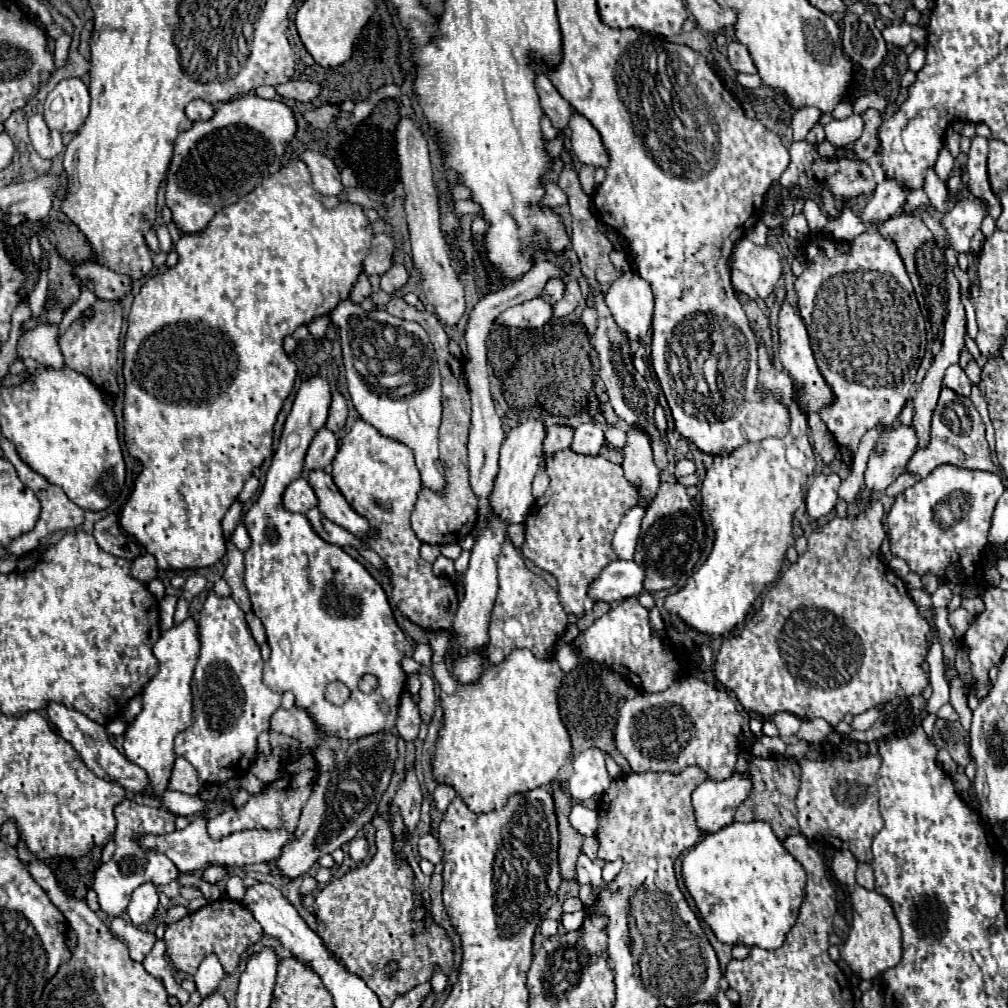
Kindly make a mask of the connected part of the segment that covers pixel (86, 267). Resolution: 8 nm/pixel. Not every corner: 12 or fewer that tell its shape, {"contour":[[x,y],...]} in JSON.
{"contour":[[98,262],[74,264],[82,286],[100,300],[122,300],[132,278]]}

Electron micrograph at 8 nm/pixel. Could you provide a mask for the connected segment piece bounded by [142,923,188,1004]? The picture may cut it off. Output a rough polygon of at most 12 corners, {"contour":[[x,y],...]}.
{"contour":[[166,924],[156,928],[156,944],[144,958],[144,968],[160,978],[170,994],[182,1004],[188,992],[174,982],[164,958]]}

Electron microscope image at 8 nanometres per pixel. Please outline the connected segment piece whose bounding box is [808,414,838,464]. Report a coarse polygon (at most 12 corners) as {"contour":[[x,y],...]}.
{"contour":[[818,414],[808,416],[814,450],[830,464],[838,444]]}

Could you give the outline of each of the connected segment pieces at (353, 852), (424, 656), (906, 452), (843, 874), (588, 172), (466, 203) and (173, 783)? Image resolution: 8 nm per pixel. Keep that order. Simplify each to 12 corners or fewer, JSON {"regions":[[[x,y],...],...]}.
{"regions":[[[354,838],[350,842],[350,856],[354,862],[368,854],[368,838]],[[416,644],[414,660],[430,668],[432,648],[428,644]],[[912,424],[884,428],[864,472],[880,492],[904,472],[918,436]],[[838,850],[832,872],[846,886],[854,886],[858,862],[850,850]],[[590,164],[580,168],[580,184],[588,196],[594,196],[596,182]],[[472,200],[456,202],[460,214],[480,214],[482,208]],[[188,760],[174,762],[168,790],[200,792],[196,770]]]}

